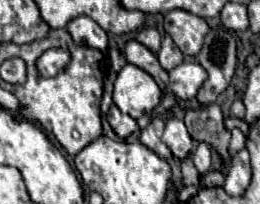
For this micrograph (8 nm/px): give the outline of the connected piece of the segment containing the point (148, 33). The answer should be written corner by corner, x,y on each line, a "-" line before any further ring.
144,26
144,28
140,28
140,30
136,32
136,40
156,54
156,52
160,50
160,40
162,40
162,38
160,38
160,32
158,32
156,28

